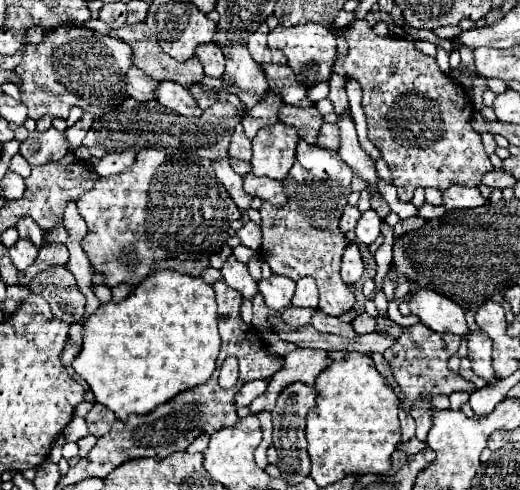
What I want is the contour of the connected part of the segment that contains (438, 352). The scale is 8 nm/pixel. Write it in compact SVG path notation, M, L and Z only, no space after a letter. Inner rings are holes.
M422 323L410 326L398 338L398 341L384 353L392 367L392 375L402 389L404 411L410 411L416 399L430 399L434 395L450 395L454 391L468 391L474 393L476 385L472 381L466 381L462 375L454 373L448 367L448 359L458 351L460 337L454 333L436 333L430 327Z

